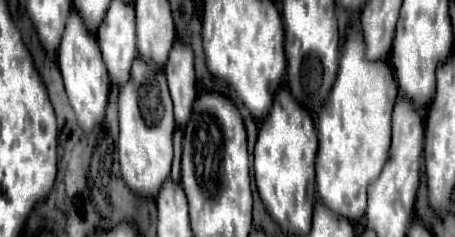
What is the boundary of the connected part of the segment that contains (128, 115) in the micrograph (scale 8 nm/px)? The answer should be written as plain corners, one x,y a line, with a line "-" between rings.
135,58
131,78
119,88
119,164
125,184
141,196
155,198
161,184
167,180
171,172
171,160
173,160
173,130
175,122
169,120
169,126
147,126
139,112
137,102
137,88
147,82
147,74
151,70
151,64
141,62
141,58

